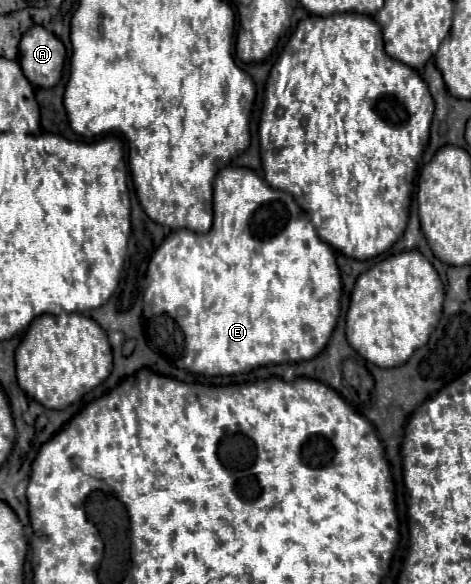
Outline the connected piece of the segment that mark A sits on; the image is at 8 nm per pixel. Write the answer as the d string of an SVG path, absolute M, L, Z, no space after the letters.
M32 26L20 42L20 66L24 76L38 88L52 88L60 82L66 60L66 46L44 26Z

